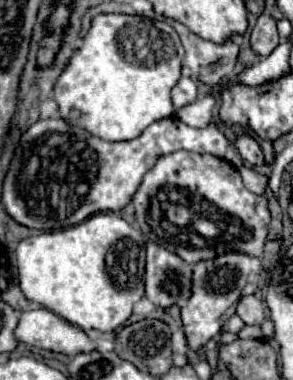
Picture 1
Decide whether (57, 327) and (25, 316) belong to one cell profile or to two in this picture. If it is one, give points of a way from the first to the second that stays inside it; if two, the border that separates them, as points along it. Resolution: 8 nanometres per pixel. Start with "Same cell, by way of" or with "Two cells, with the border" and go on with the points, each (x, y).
Same cell, by way of (56, 322)

